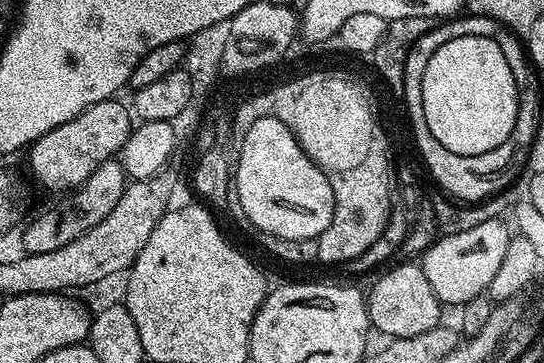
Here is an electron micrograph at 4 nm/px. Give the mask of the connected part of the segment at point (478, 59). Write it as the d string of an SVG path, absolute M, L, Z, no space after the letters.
M464 36L443 42L427 70L423 70L425 112L429 112L429 128L457 152L485 152L493 144L505 140L509 124L513 124L513 88L515 74L503 58L503 50L486 36Z

